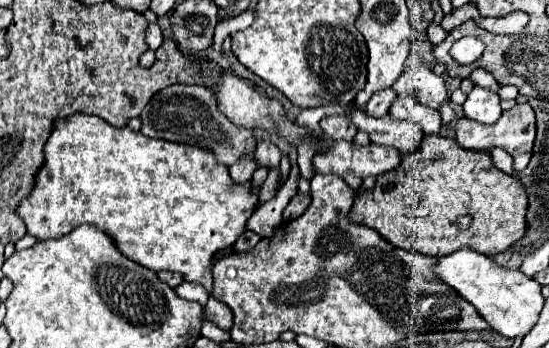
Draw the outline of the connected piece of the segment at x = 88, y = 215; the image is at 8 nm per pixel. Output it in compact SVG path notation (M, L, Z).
M73 115L67 121L59 119L59 123L55 123L55 129L53 129L49 141L45 143L45 165L41 167L39 177L35 177L35 179L37 181L35 181L33 195L23 199L23 203L19 205L17 211L19 211L21 219L27 225L27 233L35 235L39 241L53 239L53 237L63 237L63 235L67 235L69 231L73 231L81 223L93 223L101 231L105 231L117 243L119 251L125 257L129 257L131 261L141 263L143 267L147 267L147 269L151 269L155 273L157 271L181 273L185 281L201 283L207 291L211 289L211 263L213 263L213 257L219 251L229 249L237 241L237 237L245 233L247 219L253 215L253 211L255 211L255 207L259 203L257 193L251 191L251 181L247 181L247 183L233 183L231 177L229 177L229 167L219 163L209 149L201 149L201 147L193 147L193 145L181 145L181 143L171 143L171 141L161 141L161 139L149 139L149 137L145 137L141 133L131 131L129 127L111 127L109 123L103 123L103 119L99 119L95 115L93 117L91 115Z

